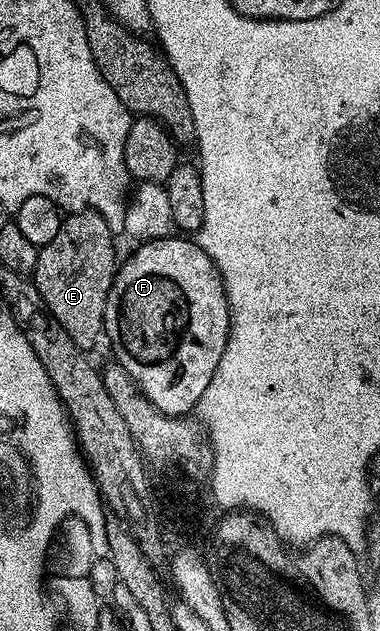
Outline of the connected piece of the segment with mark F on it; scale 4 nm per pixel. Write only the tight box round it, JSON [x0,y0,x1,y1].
[103,235,229,418]

